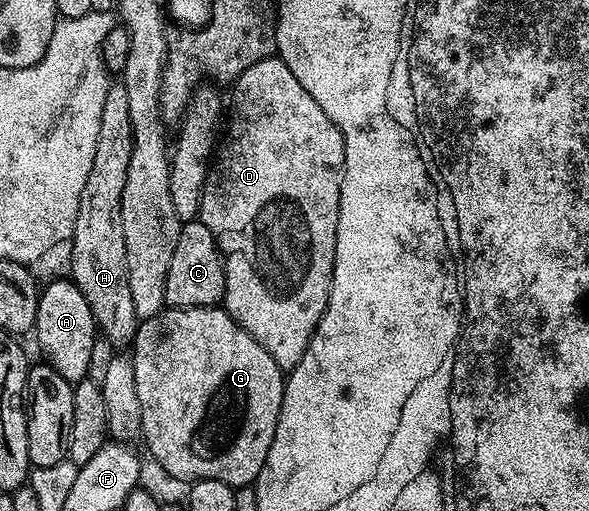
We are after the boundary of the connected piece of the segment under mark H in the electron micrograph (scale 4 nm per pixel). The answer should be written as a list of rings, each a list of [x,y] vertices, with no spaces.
[[[117,80],[110,85],[107,100],[103,100],[103,117],[99,119],[99,141],[95,143],[95,164],[91,164],[87,184],[83,184],[83,196],[79,200],[79,212],[71,239],[71,247],[73,246],[71,280],[79,288],[79,292],[87,296],[87,304],[91,304],[93,319],[96,320],[100,333],[117,348],[125,348],[132,343],[139,325],[135,303],[131,301],[131,284],[127,280],[127,248],[123,244],[123,216],[121,215],[123,184],[127,184],[127,164],[131,164],[132,151],[133,125],[131,108],[127,100],[127,88],[124,81]]]

